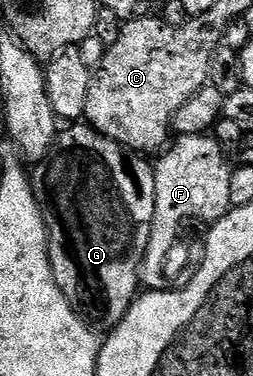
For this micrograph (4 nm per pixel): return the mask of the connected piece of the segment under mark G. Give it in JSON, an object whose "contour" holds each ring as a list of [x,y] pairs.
{"contour":[[[82,125],[67,126],[70,128],[59,134],[49,153],[33,164],[32,186],[46,223],[50,268],[56,285],[83,319],[113,329],[128,313],[140,291],[139,271],[146,252],[146,240],[140,235],[138,239],[138,227],[149,228],[154,220],[154,167],[146,160],[149,158],[127,151],[93,127],[78,126]]]}

